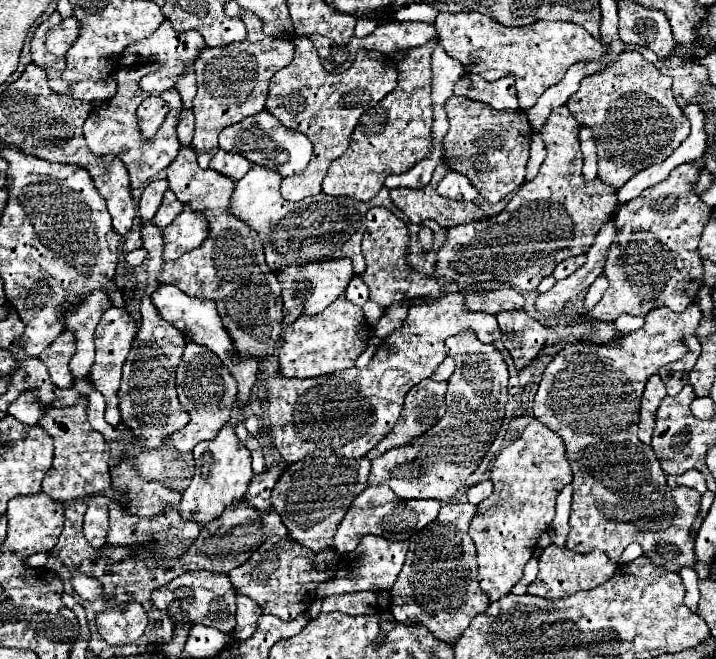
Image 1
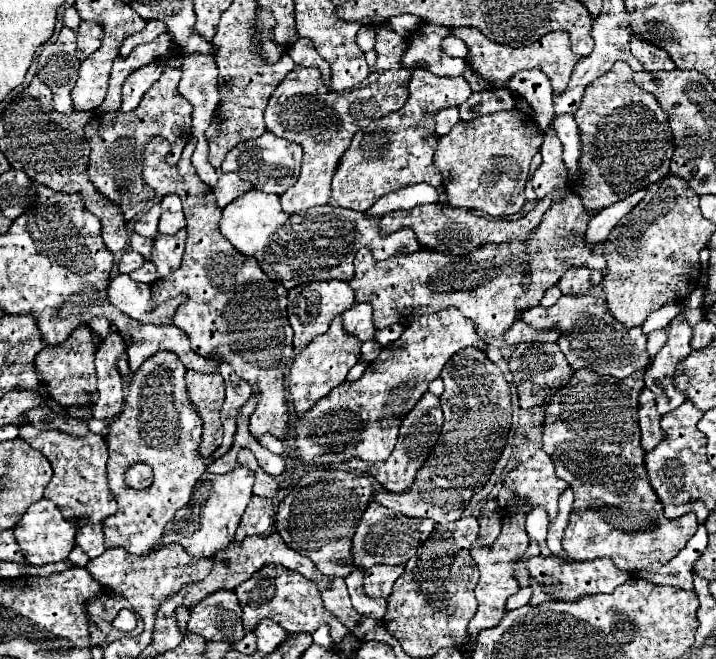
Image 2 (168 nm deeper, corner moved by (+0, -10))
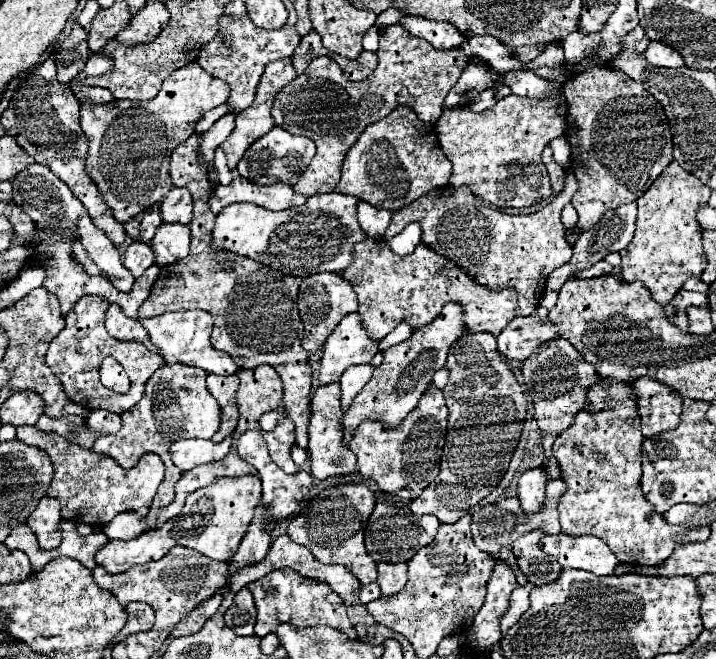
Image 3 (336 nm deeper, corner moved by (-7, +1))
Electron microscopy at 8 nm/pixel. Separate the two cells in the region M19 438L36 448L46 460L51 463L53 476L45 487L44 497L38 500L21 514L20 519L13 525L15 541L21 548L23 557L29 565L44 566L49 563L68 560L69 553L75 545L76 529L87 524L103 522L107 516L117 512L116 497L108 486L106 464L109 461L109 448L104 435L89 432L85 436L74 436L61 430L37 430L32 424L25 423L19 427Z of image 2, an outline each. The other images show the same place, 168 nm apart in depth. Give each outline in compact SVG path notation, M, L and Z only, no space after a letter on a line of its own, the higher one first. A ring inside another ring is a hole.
M25 423L19 427L19 438L36 448L51 463L53 476L45 487L44 497L54 502L64 519L76 525L76 529L103 522L117 512L116 497L108 486L106 464L109 448L104 435L89 432L85 436L74 436L56 429L37 430L32 424Z
M45 497L26 509L12 529L15 541L19 544L23 557L29 565L44 566L68 560L69 553L76 546L76 525L66 521L57 505Z

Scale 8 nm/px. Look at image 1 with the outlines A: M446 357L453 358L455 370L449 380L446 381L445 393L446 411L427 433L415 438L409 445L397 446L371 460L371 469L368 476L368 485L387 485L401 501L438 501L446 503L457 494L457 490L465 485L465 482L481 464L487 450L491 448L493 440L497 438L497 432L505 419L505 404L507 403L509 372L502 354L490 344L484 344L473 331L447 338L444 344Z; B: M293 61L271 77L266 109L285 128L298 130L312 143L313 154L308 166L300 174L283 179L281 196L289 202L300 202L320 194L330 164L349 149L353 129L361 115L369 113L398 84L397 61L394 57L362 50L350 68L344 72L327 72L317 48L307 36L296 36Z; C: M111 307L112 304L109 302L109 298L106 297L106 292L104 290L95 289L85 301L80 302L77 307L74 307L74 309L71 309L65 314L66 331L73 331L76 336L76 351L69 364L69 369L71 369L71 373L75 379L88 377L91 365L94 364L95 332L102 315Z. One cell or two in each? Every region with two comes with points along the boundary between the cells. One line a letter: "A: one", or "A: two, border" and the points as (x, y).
A: one
B: one
C: one

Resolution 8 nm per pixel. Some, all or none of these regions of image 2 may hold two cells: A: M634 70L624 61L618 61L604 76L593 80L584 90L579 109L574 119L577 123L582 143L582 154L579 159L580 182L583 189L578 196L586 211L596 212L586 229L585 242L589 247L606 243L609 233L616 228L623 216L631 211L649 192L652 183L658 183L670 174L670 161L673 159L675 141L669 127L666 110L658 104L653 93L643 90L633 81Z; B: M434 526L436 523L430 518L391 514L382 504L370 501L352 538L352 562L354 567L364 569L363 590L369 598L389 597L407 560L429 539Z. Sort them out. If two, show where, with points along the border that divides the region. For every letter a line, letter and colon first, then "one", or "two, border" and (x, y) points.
A: two, border (648, 187), (641, 187), (596, 212)
B: two, border (403, 565), (400, 563), (395, 565), (376, 563), (364, 569)

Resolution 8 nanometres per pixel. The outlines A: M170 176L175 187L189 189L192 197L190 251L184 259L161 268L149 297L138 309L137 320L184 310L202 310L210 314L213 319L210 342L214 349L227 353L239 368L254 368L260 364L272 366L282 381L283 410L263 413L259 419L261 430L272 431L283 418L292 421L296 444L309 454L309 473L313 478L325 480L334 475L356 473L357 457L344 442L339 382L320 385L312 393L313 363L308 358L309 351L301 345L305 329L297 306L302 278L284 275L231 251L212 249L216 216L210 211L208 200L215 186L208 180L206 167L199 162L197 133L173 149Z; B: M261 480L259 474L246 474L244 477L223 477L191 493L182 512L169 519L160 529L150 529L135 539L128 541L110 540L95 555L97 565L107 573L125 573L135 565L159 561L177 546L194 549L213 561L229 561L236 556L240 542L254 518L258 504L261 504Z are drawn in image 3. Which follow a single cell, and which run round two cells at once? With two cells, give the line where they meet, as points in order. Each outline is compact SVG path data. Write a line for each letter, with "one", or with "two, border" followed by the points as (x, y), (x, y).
A: two, border (313, 393), (310, 396), (307, 449)
B: one

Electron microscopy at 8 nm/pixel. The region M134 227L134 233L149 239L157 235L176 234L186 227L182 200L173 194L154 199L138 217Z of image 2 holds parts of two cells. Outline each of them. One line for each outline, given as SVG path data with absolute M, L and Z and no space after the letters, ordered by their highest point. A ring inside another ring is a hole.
M168 194L159 198L162 214L158 223L159 235L172 235L186 227L182 200L177 195Z
M156 198L149 204L146 211L142 213L134 225L134 233L149 239L156 238L159 235L158 223L162 214L161 201Z

